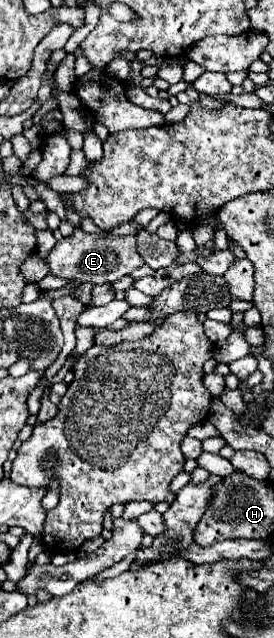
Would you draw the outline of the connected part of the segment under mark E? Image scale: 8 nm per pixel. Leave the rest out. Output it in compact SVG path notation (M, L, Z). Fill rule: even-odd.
M76 228L72 236L62 238L46 256L50 276L70 280L74 284L102 284L116 282L122 276L144 266L144 258L136 250L136 236L100 236L86 234L82 228Z

